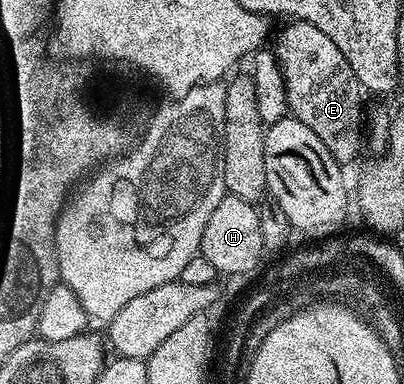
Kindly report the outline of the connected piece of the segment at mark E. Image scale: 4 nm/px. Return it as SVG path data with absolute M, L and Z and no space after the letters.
M290 19L289 24L277 36L277 45L271 48L281 67L285 83L285 97L292 119L303 122L331 150L338 164L348 166L363 148L363 106L361 110L361 83L355 78L355 70L343 58L339 46L311 22Z

